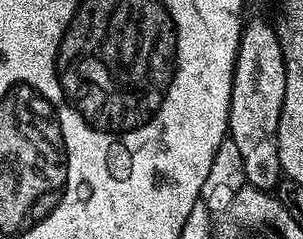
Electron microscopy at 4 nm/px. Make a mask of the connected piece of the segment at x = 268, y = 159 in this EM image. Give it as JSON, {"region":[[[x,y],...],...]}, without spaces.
{"region":[[[249,20],[240,34],[228,112],[228,137],[242,154],[245,182],[253,189],[275,190],[282,180],[278,159],[278,119],[286,95],[286,67],[276,30],[264,21]]]}

